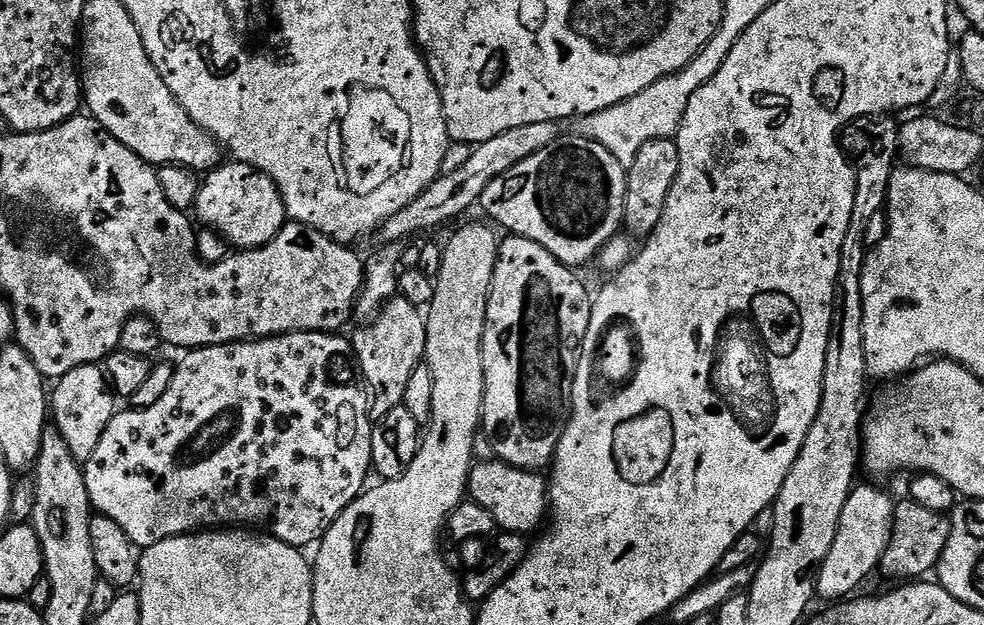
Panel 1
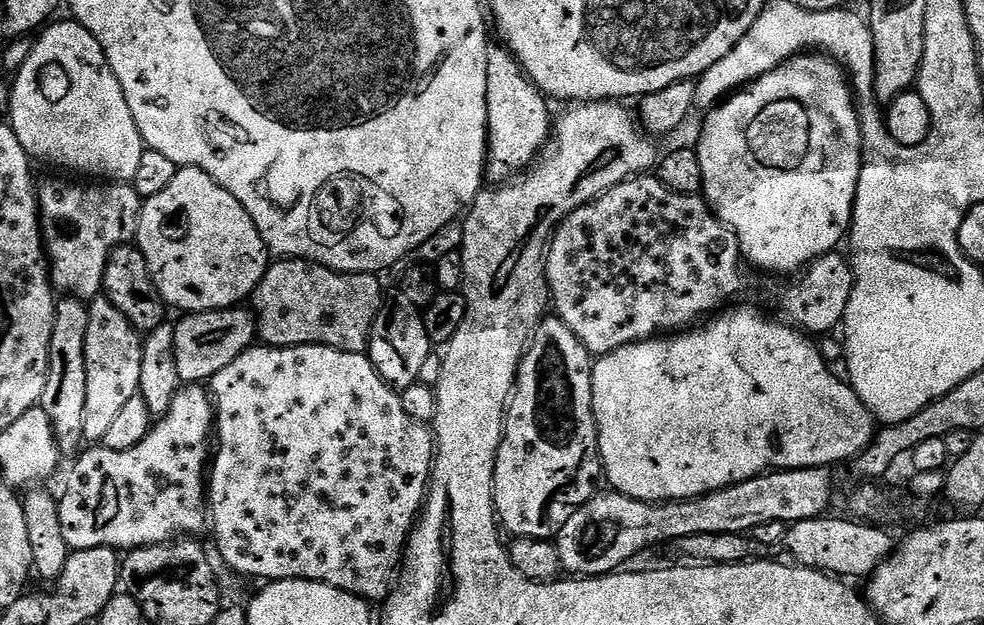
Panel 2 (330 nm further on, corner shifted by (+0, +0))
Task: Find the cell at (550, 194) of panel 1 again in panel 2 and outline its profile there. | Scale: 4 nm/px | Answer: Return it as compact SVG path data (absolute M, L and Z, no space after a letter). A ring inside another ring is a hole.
M503 46L497 48L497 52L495 49L486 62L488 111L486 176L489 181L504 182L513 174L527 169L543 152L545 144L550 139L550 120L548 124L549 101L544 93L529 80L524 67L507 48Z

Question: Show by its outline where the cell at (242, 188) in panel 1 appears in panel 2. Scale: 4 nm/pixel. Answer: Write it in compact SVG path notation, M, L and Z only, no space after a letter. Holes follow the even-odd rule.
M177 167L170 186L143 201L134 243L146 258L146 266L150 266L154 286L158 286L165 305L169 309L181 308L184 314L243 305L259 286L270 263L270 253L262 234L258 234L258 226L254 226L254 218L246 214L242 202L230 190L218 186L201 168Z

